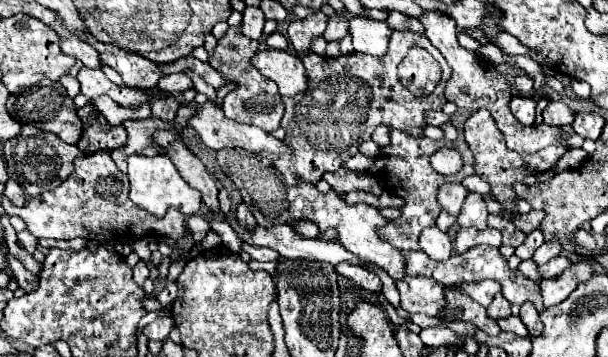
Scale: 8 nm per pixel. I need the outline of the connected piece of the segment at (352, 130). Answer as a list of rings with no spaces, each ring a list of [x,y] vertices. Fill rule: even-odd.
[[[394,32],[388,44],[388,52],[380,58],[370,54],[348,54],[348,56],[318,56],[308,54],[304,60],[306,74],[310,78],[308,88],[294,98],[286,98],[282,126],[286,130],[284,144],[288,144],[288,154],[269,154],[262,152],[260,156],[273,160],[275,168],[284,176],[288,184],[296,182],[318,182],[322,180],[324,172],[340,168],[346,160],[358,154],[362,142],[370,140],[374,130],[380,124],[400,128],[410,136],[424,136],[426,126],[426,112],[428,110],[442,110],[446,104],[444,91],[448,78],[452,76],[452,68],[444,60],[444,56],[430,44],[424,34],[418,32]],[[412,46],[422,46],[432,56],[438,56],[442,76],[436,90],[426,98],[416,98],[410,94],[398,80],[396,66],[408,54]]]

